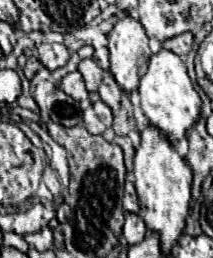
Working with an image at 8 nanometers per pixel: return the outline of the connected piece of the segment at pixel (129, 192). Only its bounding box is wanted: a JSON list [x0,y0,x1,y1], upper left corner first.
[124,180,140,212]

